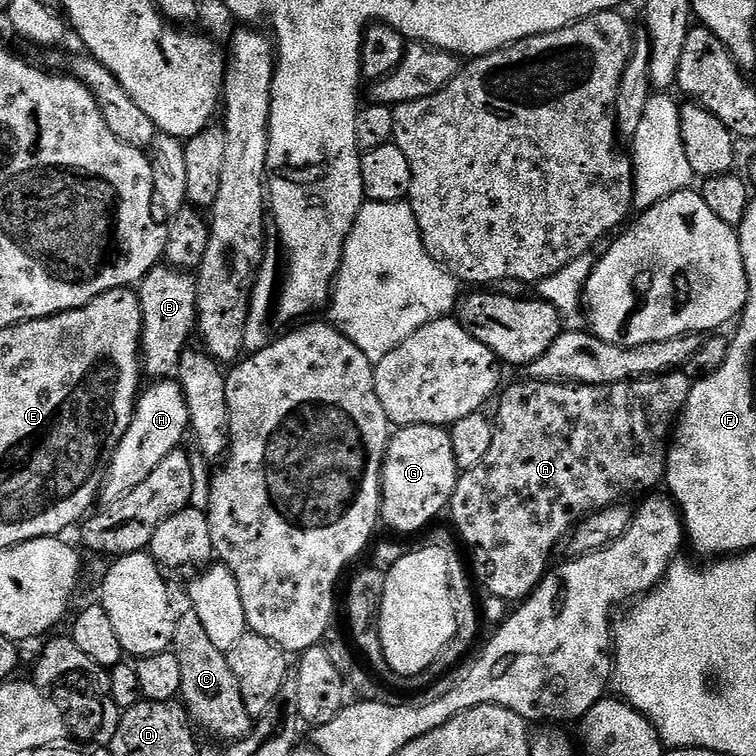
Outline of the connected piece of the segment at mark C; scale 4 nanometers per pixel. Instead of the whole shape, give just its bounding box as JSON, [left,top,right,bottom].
[171,606,254,742]

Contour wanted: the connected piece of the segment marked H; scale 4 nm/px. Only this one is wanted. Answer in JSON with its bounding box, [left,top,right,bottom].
[98,378,189,506]

